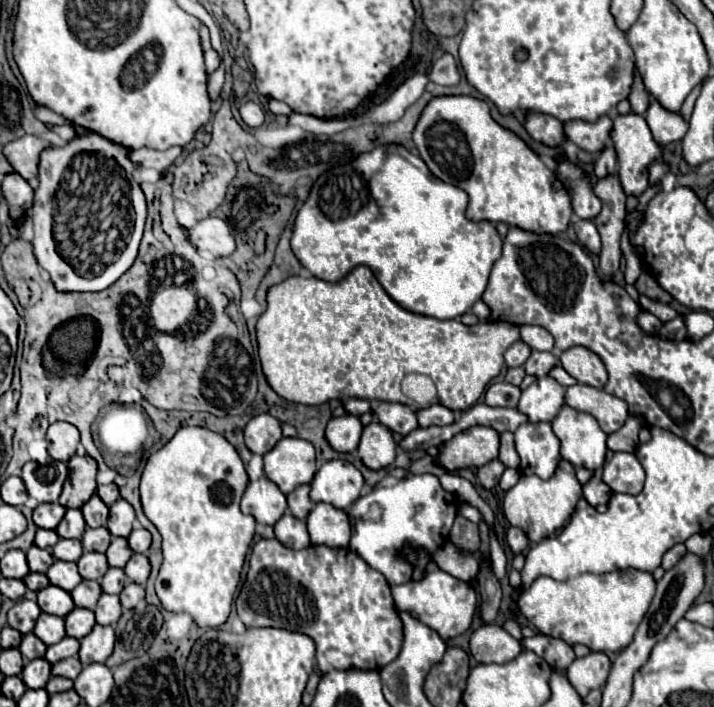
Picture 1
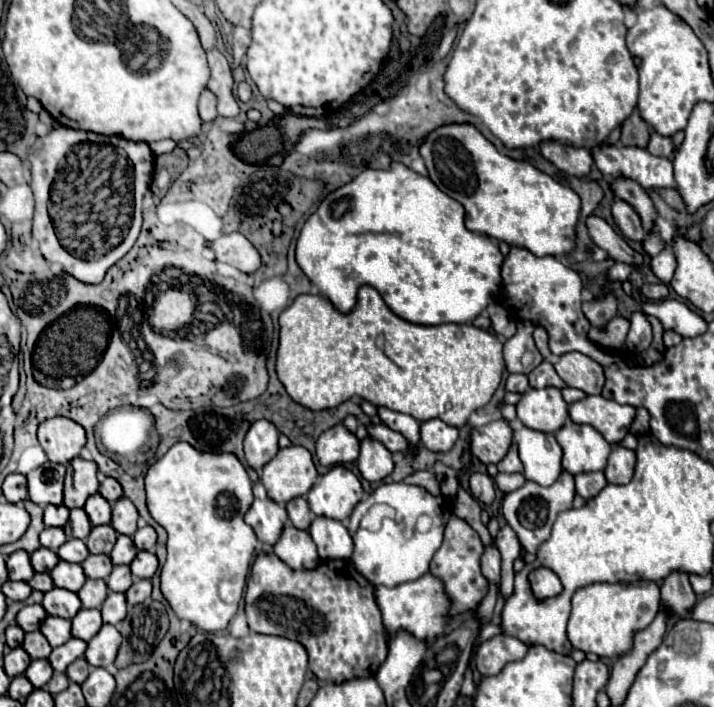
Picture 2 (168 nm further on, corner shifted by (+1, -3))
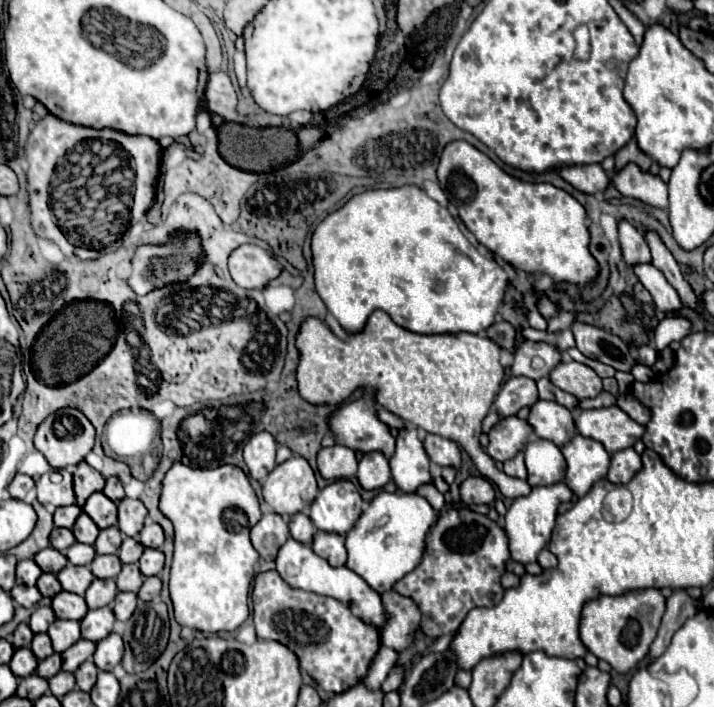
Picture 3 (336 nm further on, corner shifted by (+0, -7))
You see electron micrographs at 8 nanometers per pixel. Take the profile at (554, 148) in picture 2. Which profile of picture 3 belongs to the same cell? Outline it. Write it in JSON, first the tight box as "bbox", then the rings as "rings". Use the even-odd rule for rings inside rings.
{"bbox":[560,166,610,194],"rings":[[[574,166],[574,170],[560,170],[560,176],[584,194],[604,192],[610,186],[610,178],[602,166]]]}

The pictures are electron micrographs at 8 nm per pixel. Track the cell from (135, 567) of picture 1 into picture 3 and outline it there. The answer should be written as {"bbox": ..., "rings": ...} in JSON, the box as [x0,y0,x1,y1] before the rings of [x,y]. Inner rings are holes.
{"bbox":[138,548,164,576],"rings":[[[146,548],[138,564],[140,564],[140,570],[142,570],[144,576],[160,574],[162,568],[164,568],[164,554],[156,548]]]}

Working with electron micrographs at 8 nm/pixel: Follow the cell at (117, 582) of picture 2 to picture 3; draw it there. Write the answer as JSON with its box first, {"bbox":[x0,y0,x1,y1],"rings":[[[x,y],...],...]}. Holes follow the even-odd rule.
{"bbox":[116,564,144,592],"rings":[[[124,564],[122,572],[116,578],[118,590],[122,590],[122,592],[126,592],[126,590],[138,592],[140,586],[142,586],[142,582],[144,582],[144,576],[142,576],[138,564]]]}

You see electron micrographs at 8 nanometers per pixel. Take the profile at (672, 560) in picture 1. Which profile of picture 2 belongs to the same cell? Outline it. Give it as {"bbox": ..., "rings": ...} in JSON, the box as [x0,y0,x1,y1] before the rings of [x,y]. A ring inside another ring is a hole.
{"bbox":[661,570,697,618],"rings":[[[673,570],[661,586],[661,604],[681,618],[689,618],[697,602],[697,596],[689,584],[689,578],[681,570]]]}

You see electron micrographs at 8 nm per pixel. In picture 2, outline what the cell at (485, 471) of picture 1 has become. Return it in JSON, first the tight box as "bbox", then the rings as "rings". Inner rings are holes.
{"bbox":[469,472,495,504],"rings":[[[481,472],[471,474],[469,488],[473,498],[483,504],[491,504],[495,500],[495,480],[489,474],[481,474]]]}

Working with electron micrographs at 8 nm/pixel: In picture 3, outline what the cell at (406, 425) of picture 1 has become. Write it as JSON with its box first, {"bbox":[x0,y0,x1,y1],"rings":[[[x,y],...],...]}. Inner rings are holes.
{"bbox":[390,428,432,492],"rings":[[[404,428],[398,432],[396,452],[390,458],[392,478],[400,492],[416,492],[424,484],[432,484],[430,460],[424,444],[416,434],[416,428]]]}

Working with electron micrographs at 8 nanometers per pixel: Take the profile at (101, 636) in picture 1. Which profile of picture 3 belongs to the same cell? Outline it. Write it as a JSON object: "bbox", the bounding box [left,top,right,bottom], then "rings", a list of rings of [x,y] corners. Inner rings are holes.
{"bbox":[94,632,124,670],"rings":[[[112,632],[110,636],[98,642],[94,664],[98,666],[98,670],[114,670],[114,666],[120,664],[122,654],[124,654],[124,642],[116,632]]]}

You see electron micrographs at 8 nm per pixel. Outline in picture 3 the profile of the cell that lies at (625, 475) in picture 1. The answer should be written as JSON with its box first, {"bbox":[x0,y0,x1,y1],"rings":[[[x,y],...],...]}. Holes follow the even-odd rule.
{"bbox":[608,448,642,484],"rings":[[[626,448],[620,452],[612,454],[612,464],[610,464],[610,472],[608,472],[608,480],[614,484],[628,484],[634,474],[642,468],[642,460],[640,454],[636,454],[634,448]]]}

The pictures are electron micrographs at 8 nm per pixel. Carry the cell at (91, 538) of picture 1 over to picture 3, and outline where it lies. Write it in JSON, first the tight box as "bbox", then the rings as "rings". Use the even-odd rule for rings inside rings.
{"bbox":[94,526,122,554],"rings":[[[110,526],[106,530],[100,530],[100,536],[94,544],[98,554],[116,554],[122,546],[122,532],[116,526]]]}

